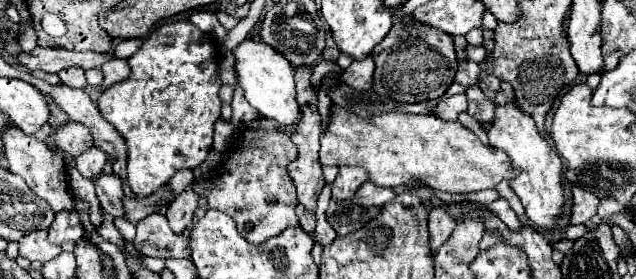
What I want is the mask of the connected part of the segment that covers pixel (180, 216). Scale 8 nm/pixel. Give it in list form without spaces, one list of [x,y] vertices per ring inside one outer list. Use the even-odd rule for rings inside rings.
[[[189,185],[181,195],[175,197],[175,201],[169,205],[167,209],[167,217],[169,217],[169,225],[173,229],[173,233],[181,235],[185,227],[191,225],[193,213],[197,209],[197,193],[193,193],[193,187]]]

